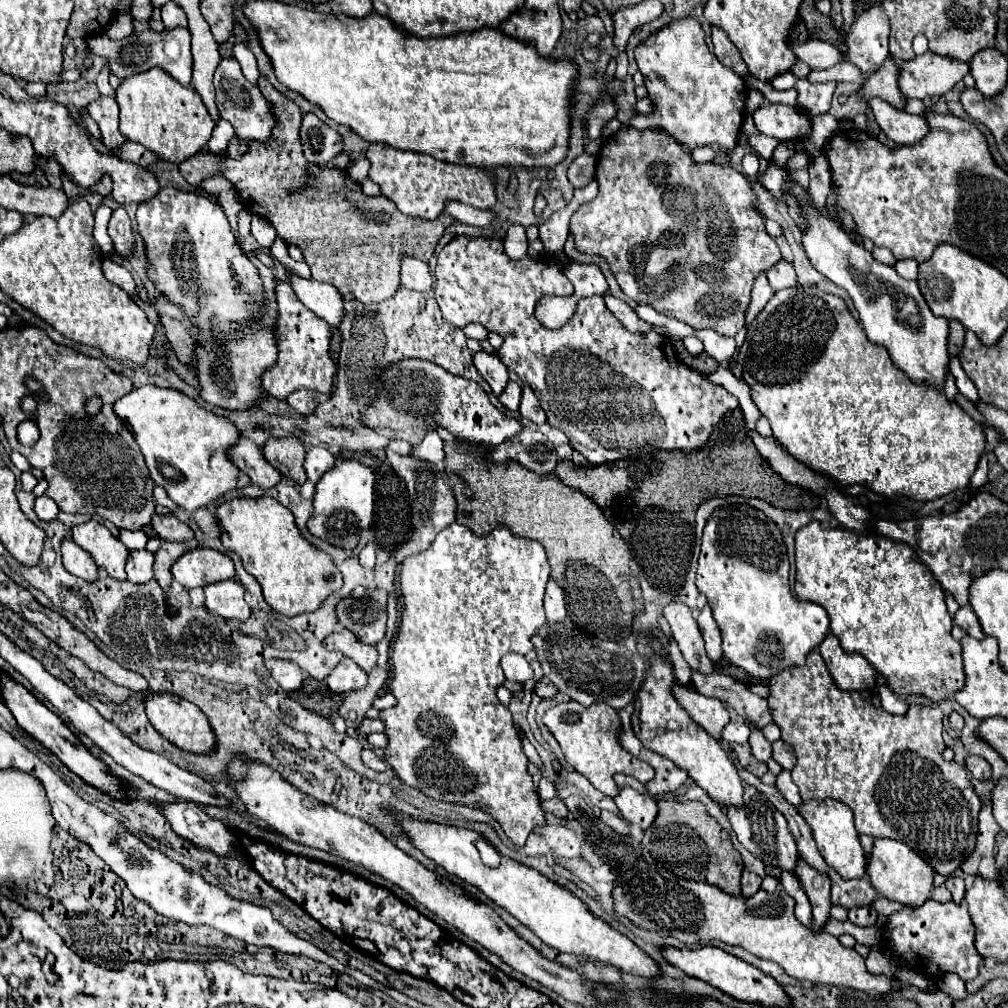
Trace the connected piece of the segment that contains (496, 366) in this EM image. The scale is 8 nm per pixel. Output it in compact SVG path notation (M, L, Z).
M477 351L473 355L473 365L477 367L479 375L489 383L493 395L499 395L505 389L505 385L509 383L509 371L501 363L501 359L499 359L497 353Z

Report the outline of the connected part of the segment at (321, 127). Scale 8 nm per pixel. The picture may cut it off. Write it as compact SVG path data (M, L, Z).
M315 113L303 115L299 135L305 159L315 165L325 165L343 149L343 137L337 131L333 131L327 123L323 123Z

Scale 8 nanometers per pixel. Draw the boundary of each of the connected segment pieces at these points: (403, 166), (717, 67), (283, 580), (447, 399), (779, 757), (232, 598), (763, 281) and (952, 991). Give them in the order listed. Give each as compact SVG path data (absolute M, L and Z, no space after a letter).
M381 143L371 145L367 151L367 157L371 161L369 179L373 179L381 187L383 195L389 197L397 205L397 209L401 209L403 213L425 217L425 219L435 219L437 215L443 213L445 201L449 199L473 205L483 211L495 205L493 179L483 169L437 161L429 155L401 151L389 145L381 145Z
M683 17L683 19L673 19L653 35L649 35L643 43L635 47L635 61L639 65L639 71L645 77L645 87L649 91L649 99L655 103L655 113L643 115L643 117L633 117L631 127L635 129L663 129L671 137L675 137L679 143L687 145L689 149L703 147L717 143L725 149L735 147L735 139L741 133L741 121L745 115L745 97L747 97L747 87L745 81L729 67L723 67L715 55L707 49L705 43L705 33L699 25L697 19L693 17Z
M271 497L229 499L219 505L217 519L225 549L237 553L247 573L263 587L265 601L281 615L299 615L319 609L343 583L343 577L325 551L309 543L295 525L293 513Z
M405 359L387 367L381 375L379 399L365 411L365 425L375 429L387 439L403 439L411 445L419 445L425 433L435 427L445 427L459 439L501 445L501 441L513 439L523 429L521 421L495 409L489 395L475 383L447 373L439 365L423 359Z
M775 741L773 743L773 759L783 767L783 769L793 769L797 757L793 757L793 745L785 745L785 741Z
M235 579L219 581L205 587L205 607L223 619L247 621L251 607L245 601L245 587Z
M761 273L759 279L755 281L755 287L753 287L753 301L751 301L751 305L749 305L747 313L745 313L745 323L751 323L759 315L759 311L767 305L767 301L771 297L773 297L773 289L769 287L765 273Z
M947 973L937 983L937 987L949 993L953 999L965 999L967 991L965 991L965 982L955 973Z

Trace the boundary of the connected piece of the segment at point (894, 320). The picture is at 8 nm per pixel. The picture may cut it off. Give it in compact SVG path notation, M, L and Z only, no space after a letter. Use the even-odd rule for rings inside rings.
M799 203L799 205L801 205L801 211L809 219L809 229L803 233L803 247L805 247L805 253L811 261L811 265L821 275L825 275L827 279L831 279L835 285L843 287L849 293L849 297L853 299L855 309L859 313L859 321L865 329L867 339L871 343L883 345L889 351L893 365L897 369L901 369L913 383L929 383L929 385L941 387L943 379L945 379L947 363L949 363L949 355L947 355L947 325L949 325L949 321L945 317L935 317L931 313L931 309L929 309L929 305L925 305L925 299L921 297L919 285L915 281L907 281L893 267L877 263L869 251L865 251L861 245L851 241L851 237L839 227L837 221L833 221L831 217L827 217L819 209L805 207L803 203Z

